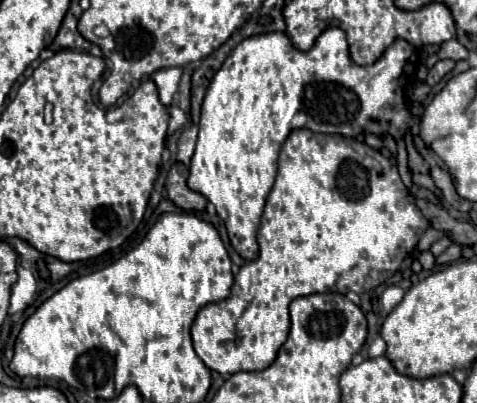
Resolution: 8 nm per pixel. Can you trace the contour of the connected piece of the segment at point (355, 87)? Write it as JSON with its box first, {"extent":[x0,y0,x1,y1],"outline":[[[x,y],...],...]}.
{"extent":[187,28,417,260],"outline":[[[327,28],[307,52],[293,48],[283,32],[257,34],[245,38],[235,46],[207,88],[201,106],[197,148],[191,158],[191,174],[187,184],[191,190],[201,192],[211,204],[215,204],[217,214],[227,226],[231,246],[243,260],[257,258],[259,246],[255,236],[259,220],[269,190],[275,182],[279,150],[289,132],[295,128],[309,128],[313,132],[341,136],[359,136],[359,132],[373,132],[379,136],[391,134],[395,140],[403,138],[415,120],[407,110],[405,90],[401,92],[399,80],[401,76],[413,74],[415,66],[417,50],[403,38],[397,38],[375,64],[357,66],[349,56],[347,38],[341,28]]]}

